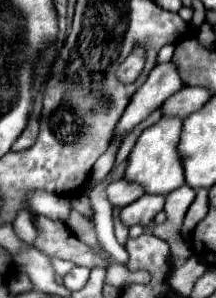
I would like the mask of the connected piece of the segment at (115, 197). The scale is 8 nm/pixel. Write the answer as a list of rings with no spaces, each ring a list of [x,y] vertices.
[[[121,179],[121,181],[109,183],[107,189],[105,189],[105,195],[107,195],[107,199],[113,207],[121,209],[121,207],[137,201],[143,195],[143,189],[135,183],[127,183],[125,179]]]

